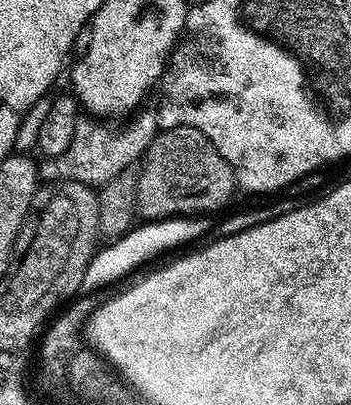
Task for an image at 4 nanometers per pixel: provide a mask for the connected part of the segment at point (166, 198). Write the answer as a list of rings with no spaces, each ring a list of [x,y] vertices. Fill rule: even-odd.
[[[192,126],[160,130],[149,144],[137,180],[135,209],[143,220],[211,216],[237,194],[233,168],[213,148],[209,136]]]

